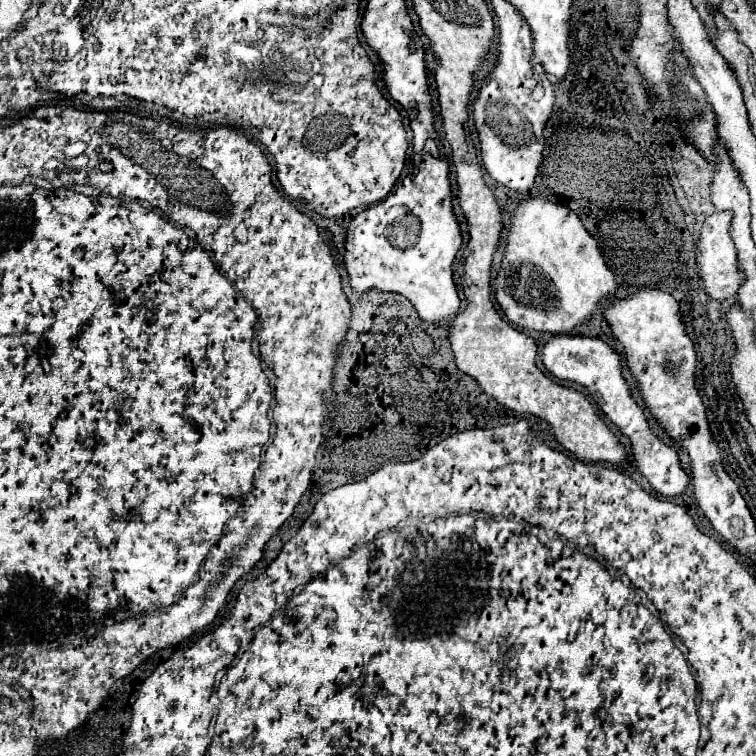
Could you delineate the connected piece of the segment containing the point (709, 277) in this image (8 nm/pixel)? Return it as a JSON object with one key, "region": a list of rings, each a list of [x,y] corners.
{"region":[[[722,211],[710,215],[700,231],[700,271],[704,279],[704,289],[712,299],[724,301],[732,295],[738,293],[742,281],[744,281],[744,271],[738,267],[736,259],[736,245],[732,243],[732,235],[728,235],[728,227],[732,225],[732,211]]]}

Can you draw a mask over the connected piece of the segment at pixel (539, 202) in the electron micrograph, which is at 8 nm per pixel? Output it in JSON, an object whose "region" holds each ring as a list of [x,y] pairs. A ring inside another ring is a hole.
{"region":[[[528,199],[518,205],[516,215],[510,223],[502,269],[494,281],[496,301],[516,327],[542,331],[550,335],[576,333],[580,327],[590,323],[590,317],[600,305],[600,301],[612,297],[616,291],[618,291],[616,277],[608,269],[600,253],[598,241],[586,231],[586,227],[582,225],[582,221],[574,211],[544,199]]]}

